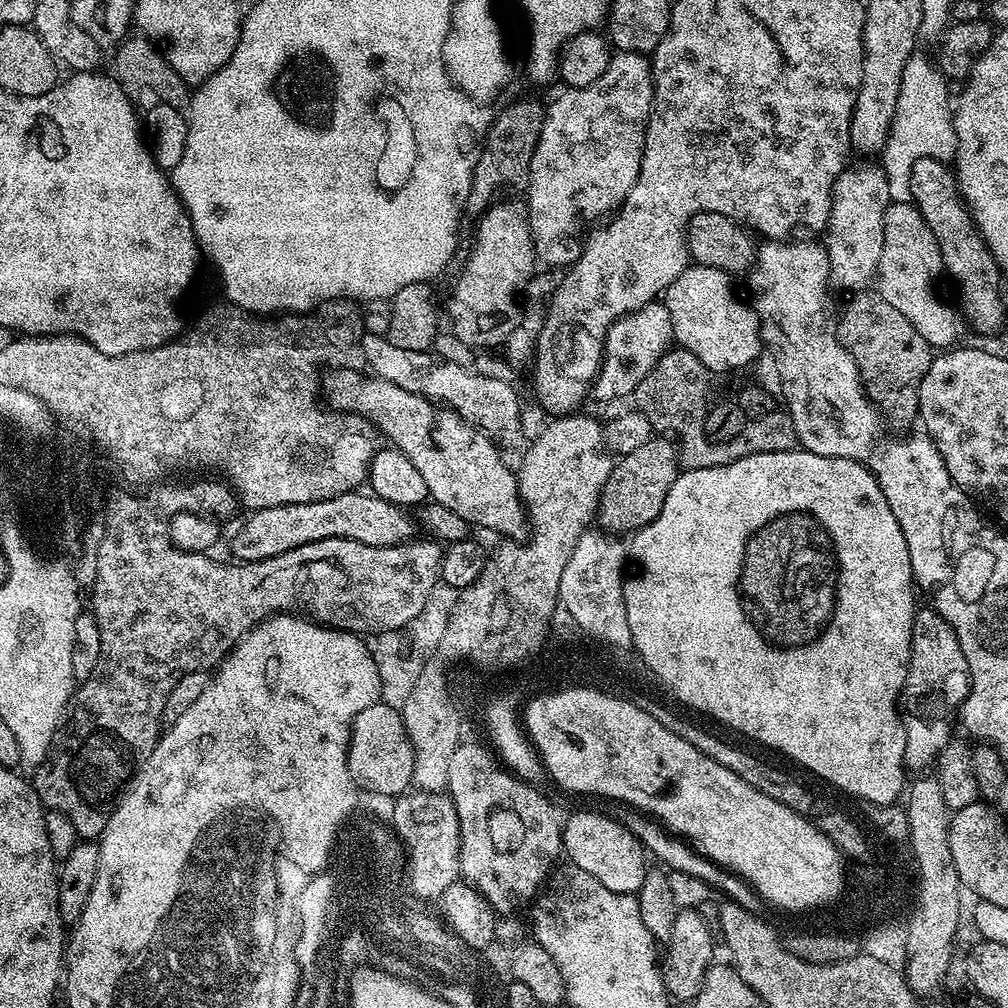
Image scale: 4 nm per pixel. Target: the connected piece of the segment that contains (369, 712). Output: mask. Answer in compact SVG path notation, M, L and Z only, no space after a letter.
M376 701L352 721L348 740L347 766L351 780L359 791L378 796L395 798L411 787L413 778L413 750L405 733L401 711L392 708L385 701Z

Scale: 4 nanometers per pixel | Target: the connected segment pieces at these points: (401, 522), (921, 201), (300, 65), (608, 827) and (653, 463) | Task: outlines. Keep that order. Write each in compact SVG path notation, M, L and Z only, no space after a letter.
M364 490L344 492L329 500L309 504L287 504L273 508L258 508L232 536L232 552L237 561L271 560L273 556L295 553L303 544L322 538L346 538L366 546L406 544L417 535L413 517L403 507L391 504Z
M920 158L910 170L911 203L920 209L922 218L930 226L940 247L944 272L956 283L960 291L959 311L965 321L980 332L996 332L1004 324L1004 300L1000 297L1000 267L994 254L980 237L980 232L968 211L960 188L956 184L955 171L945 161Z
M296 48L294 54L284 56L278 65L278 71L273 74L270 82L270 94L275 104L280 104L280 109L297 124L299 128L309 130L330 130L330 122L336 116L336 68L329 62L317 48Z
M600 810L576 812L568 821L563 821L562 848L571 863L586 870L590 878L598 878L598 882L602 882L606 890L635 894L642 886L642 878L649 870L649 865L644 864L646 849L640 839L625 824Z
M663 434L630 450L630 454L620 456L612 465L606 486L600 491L599 527L613 534L632 534L654 522L662 510L662 502L666 502L666 494L670 494L670 486L674 486L681 471L677 445Z

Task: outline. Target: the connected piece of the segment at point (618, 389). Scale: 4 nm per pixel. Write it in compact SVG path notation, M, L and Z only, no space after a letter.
M653 302L634 310L628 316L619 316L608 331L604 343L604 363L596 382L592 385L591 395L600 400L620 400L623 396L631 397L636 391L638 382L654 370L658 358L673 347L672 323L670 314L662 302Z

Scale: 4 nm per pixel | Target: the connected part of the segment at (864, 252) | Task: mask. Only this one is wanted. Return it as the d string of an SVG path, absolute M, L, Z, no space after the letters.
M853 163L845 167L843 174L837 178L836 185L832 187L832 209L826 229L826 247L830 284L833 289L860 290L863 289L860 288L863 284L871 285L878 270L878 262L882 258L884 219L888 205L893 203L890 186L879 163L860 163L864 164Z

